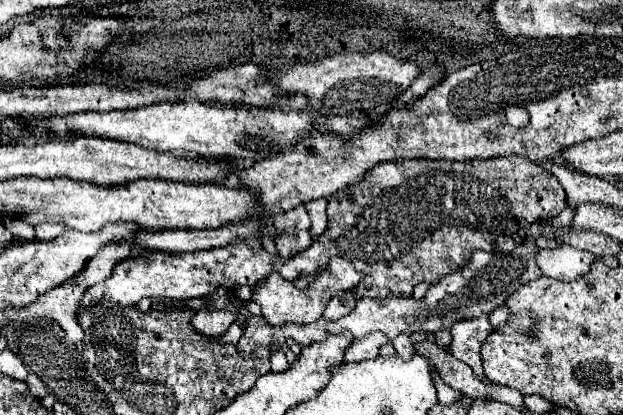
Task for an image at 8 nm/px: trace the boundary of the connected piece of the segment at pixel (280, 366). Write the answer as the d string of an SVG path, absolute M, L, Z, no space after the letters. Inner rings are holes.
M280 350L280 352L272 352L272 356L270 356L270 364L272 364L272 370L270 372L286 372L288 368L290 368L290 364L286 362L286 356L284 356L284 352Z

